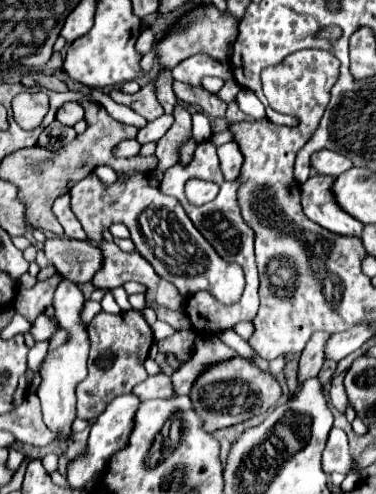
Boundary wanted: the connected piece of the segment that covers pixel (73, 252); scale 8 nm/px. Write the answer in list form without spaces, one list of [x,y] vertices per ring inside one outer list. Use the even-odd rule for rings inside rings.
[[[54,237],[44,241],[44,251],[50,263],[54,263],[56,271],[74,283],[91,281],[104,263],[102,249],[88,241]]]

